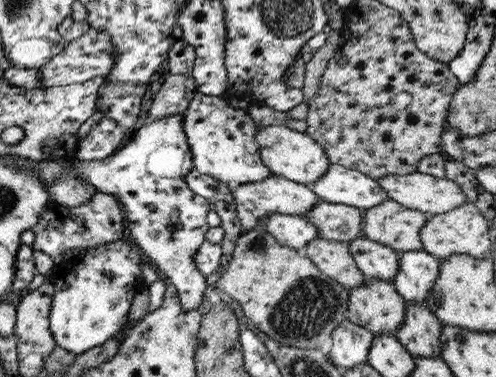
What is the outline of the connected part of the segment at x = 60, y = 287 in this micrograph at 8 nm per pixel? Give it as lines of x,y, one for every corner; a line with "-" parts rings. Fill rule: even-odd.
109,242
86,249
65,261
63,272
51,272
49,282
56,286
50,311
50,329
57,346
77,355
115,338
129,320
130,304
138,292
140,254
124,244

